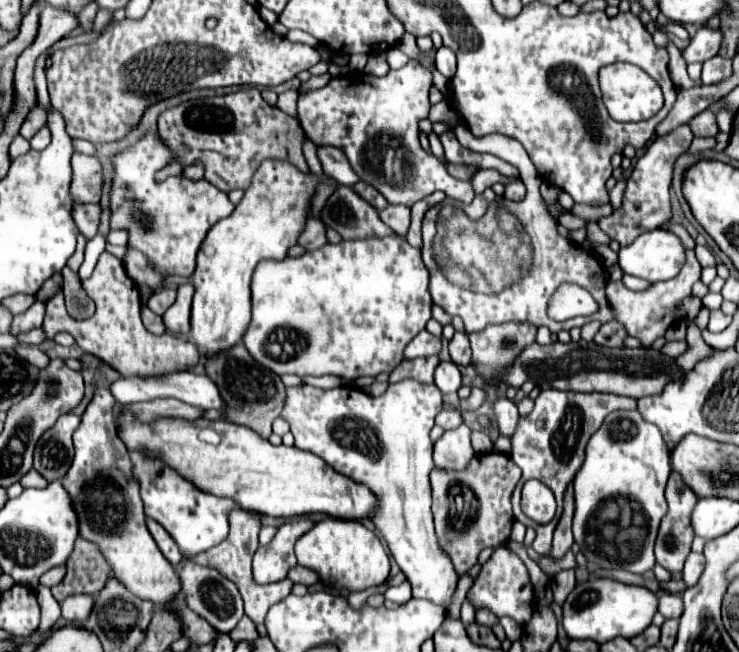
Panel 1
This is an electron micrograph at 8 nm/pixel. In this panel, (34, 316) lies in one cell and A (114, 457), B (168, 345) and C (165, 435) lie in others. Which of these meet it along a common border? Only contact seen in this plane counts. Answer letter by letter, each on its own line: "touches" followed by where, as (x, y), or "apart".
A: apart
B: touches (44, 314)
C: apart

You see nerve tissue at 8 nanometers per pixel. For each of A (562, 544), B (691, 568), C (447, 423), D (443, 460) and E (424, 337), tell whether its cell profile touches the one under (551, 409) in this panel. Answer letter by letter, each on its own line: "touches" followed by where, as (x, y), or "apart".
A: touches (559, 519)
B: apart
C: apart
D: apart
E: apart

